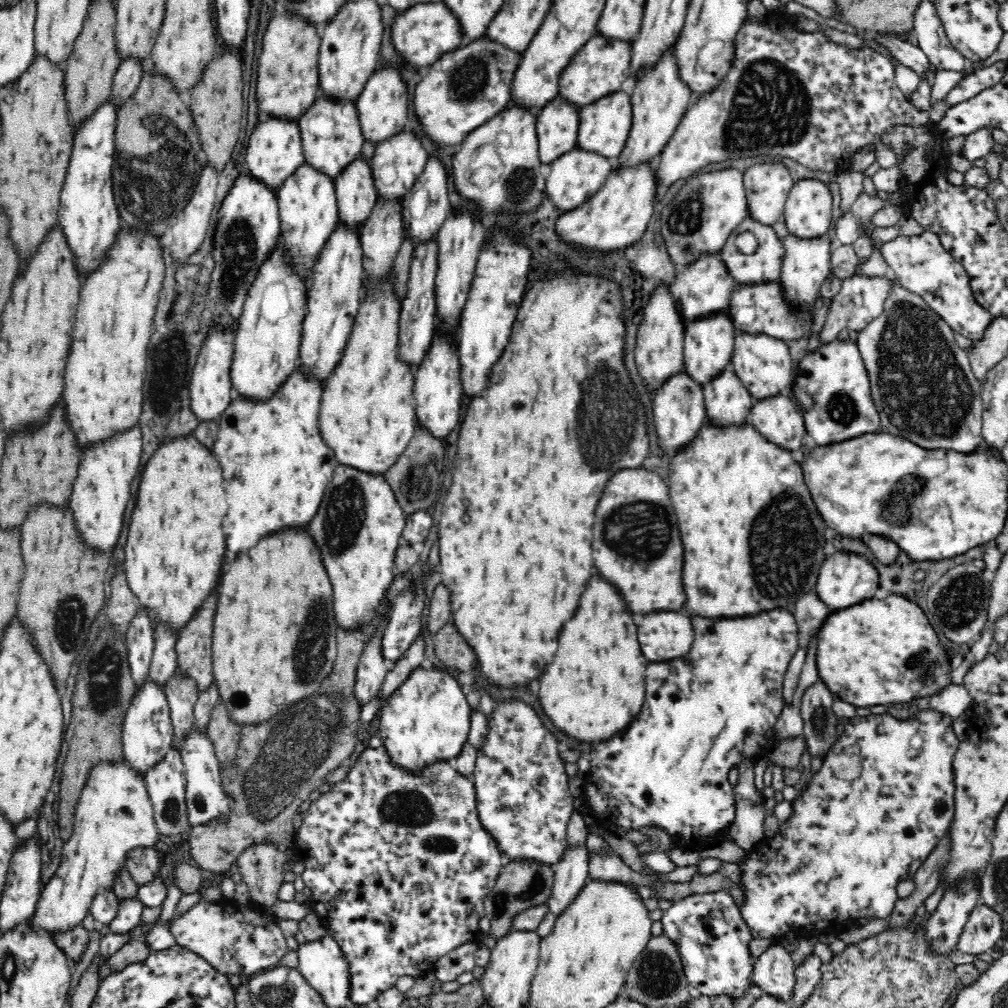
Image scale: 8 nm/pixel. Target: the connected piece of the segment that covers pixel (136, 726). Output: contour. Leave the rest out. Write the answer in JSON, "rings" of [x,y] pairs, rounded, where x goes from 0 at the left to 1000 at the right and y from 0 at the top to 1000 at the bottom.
{"rings":[[[147,677],[132,692],[130,701],[122,716],[121,746],[123,756],[137,773],[143,775],[146,768],[166,751],[171,743],[171,715],[166,690],[159,686],[159,682]]]}

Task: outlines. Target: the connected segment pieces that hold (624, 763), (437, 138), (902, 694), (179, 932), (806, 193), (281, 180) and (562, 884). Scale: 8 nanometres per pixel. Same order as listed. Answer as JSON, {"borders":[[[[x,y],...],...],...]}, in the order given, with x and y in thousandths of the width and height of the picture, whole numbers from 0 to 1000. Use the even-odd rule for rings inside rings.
{"borders":[[[[766,605],[749,611],[748,613],[732,613],[730,617],[706,617],[706,615],[698,615],[698,613],[687,613],[688,619],[688,627],[690,627],[690,635],[683,649],[669,653],[666,656],[657,659],[647,659],[641,665],[641,692],[635,704],[635,708],[631,710],[630,714],[620,724],[619,727],[614,728],[607,734],[599,738],[589,739],[585,741],[581,747],[582,752],[586,756],[584,763],[585,776],[581,778],[581,784],[578,784],[578,792],[581,792],[581,798],[587,802],[587,806],[591,808],[591,812],[599,814],[599,818],[603,822],[615,821],[619,826],[623,826],[624,822],[637,823],[637,821],[655,821],[659,823],[665,832],[679,835],[677,840],[679,843],[688,843],[688,845],[696,845],[702,837],[698,837],[698,831],[706,831],[710,829],[716,821],[729,815],[729,786],[728,781],[724,779],[722,770],[728,762],[738,755],[744,755],[746,760],[754,753],[760,753],[760,748],[768,744],[767,740],[773,736],[773,732],[768,726],[768,720],[776,708],[776,704],[781,702],[776,691],[776,681],[778,679],[778,671],[780,665],[784,661],[784,655],[788,653],[790,645],[793,643],[792,626],[790,621],[790,614],[786,608],[781,605]]],[[[483,36],[440,53],[437,60],[423,67],[411,89],[409,103],[423,137],[435,147],[454,147],[460,136],[502,109],[506,105],[507,81],[516,61],[516,55],[488,42]]],[[[881,591],[877,595],[859,595],[851,601],[845,601],[841,605],[829,607],[823,611],[815,625],[811,629],[810,661],[812,675],[817,677],[817,681],[835,696],[846,698],[850,702],[871,700],[871,698],[883,699],[891,696],[899,696],[907,692],[915,692],[921,688],[929,688],[933,683],[940,680],[940,652],[938,646],[933,640],[929,631],[930,625],[924,617],[919,615],[917,607],[893,593],[893,591]],[[885,651],[891,651],[891,657],[885,657]]],[[[227,893],[197,894],[170,917],[175,936],[202,949],[222,966],[251,966],[273,959],[289,944],[284,928],[269,905]]],[[[798,178],[782,192],[777,210],[782,233],[796,239],[821,234],[825,224],[825,193],[813,180]]],[[[256,118],[253,129],[245,142],[243,158],[250,180],[262,184],[262,188],[270,191],[277,190],[282,182],[294,173],[298,165],[302,164],[296,124],[276,118]]],[[[580,841],[563,843],[552,859],[548,859],[551,873],[550,882],[543,893],[545,904],[555,912],[570,897],[571,891],[583,875],[584,848]]]]}

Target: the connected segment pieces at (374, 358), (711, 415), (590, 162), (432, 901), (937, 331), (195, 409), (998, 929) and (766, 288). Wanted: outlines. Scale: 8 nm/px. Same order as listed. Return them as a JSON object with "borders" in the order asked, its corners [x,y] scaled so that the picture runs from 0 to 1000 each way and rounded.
{"borders":[[[[389,278],[372,295],[360,293],[341,355],[321,381],[316,405],[319,437],[337,462],[371,473],[380,473],[393,462],[414,426],[411,371],[393,354],[397,302],[390,290]]],[[[725,366],[697,384],[701,421],[714,425],[742,422],[742,412],[749,399]]],[[[571,147],[567,151],[559,153],[546,164],[546,173],[541,181],[543,194],[556,212],[565,211],[596,188],[604,176],[605,167],[607,159]]],[[[378,739],[370,743],[365,741],[355,752],[354,757],[347,763],[344,771],[336,776],[328,778],[327,784],[310,798],[302,809],[300,819],[294,825],[294,833],[291,837],[294,854],[304,859],[299,868],[304,880],[308,881],[310,890],[309,901],[315,906],[326,921],[326,927],[331,934],[337,937],[341,947],[347,953],[348,962],[348,992],[354,997],[362,997],[373,993],[382,982],[393,976],[398,968],[420,969],[429,964],[432,954],[460,938],[460,937],[474,935],[479,928],[476,924],[476,913],[481,909],[480,892],[494,873],[499,858],[496,854],[498,847],[489,834],[488,829],[477,819],[472,801],[470,777],[452,767],[445,757],[428,760],[416,769],[401,767],[393,763],[387,757],[387,751]]],[[[891,283],[883,291],[881,298],[877,301],[877,308],[871,313],[871,315],[862,319],[861,325],[855,328],[855,331],[852,331],[849,341],[862,373],[864,393],[867,395],[869,407],[871,407],[871,411],[873,411],[875,423],[873,423],[872,427],[875,427],[875,430],[883,429],[883,431],[889,431],[889,433],[893,433],[893,435],[899,435],[899,437],[903,437],[903,438],[909,438],[911,442],[915,442],[915,444],[919,444],[919,446],[944,446],[948,447],[948,449],[961,451],[968,450],[974,444],[975,435],[973,425],[976,407],[973,379],[966,374],[957,347],[951,345],[947,339],[946,332],[942,323],[937,319],[937,316],[929,313],[929,310],[925,309],[925,306],[921,304],[921,301],[915,295],[903,291],[901,287],[895,286],[894,283]]],[[[226,327],[226,329],[211,328],[195,355],[194,367],[192,367],[188,382],[188,406],[198,422],[216,419],[222,408],[231,400],[230,396],[233,392],[230,380],[226,376],[226,368],[228,368],[229,363],[232,333],[232,327]]],[[[970,895],[962,906],[950,941],[958,946],[971,947],[994,938],[996,913],[983,899]]],[[[772,278],[758,281],[756,284],[731,284],[726,291],[721,313],[731,331],[738,330],[745,333],[756,331],[765,335],[774,335],[780,339],[804,333],[806,319],[796,320],[796,323],[792,320],[790,311],[786,311],[774,293]]]]}

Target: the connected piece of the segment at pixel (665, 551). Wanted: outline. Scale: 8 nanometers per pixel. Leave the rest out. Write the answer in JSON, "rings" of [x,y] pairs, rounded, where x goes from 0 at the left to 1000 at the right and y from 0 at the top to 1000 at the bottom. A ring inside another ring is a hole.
{"rings":[[[638,463],[615,466],[603,476],[603,482],[595,494],[589,518],[589,562],[593,563],[595,573],[603,579],[609,579],[613,589],[617,591],[621,605],[625,609],[647,609],[659,605],[675,605],[679,601],[679,587],[675,581],[677,573],[677,536],[673,528],[673,514],[669,510],[669,502],[659,482],[658,474],[653,469],[640,466]]]}

